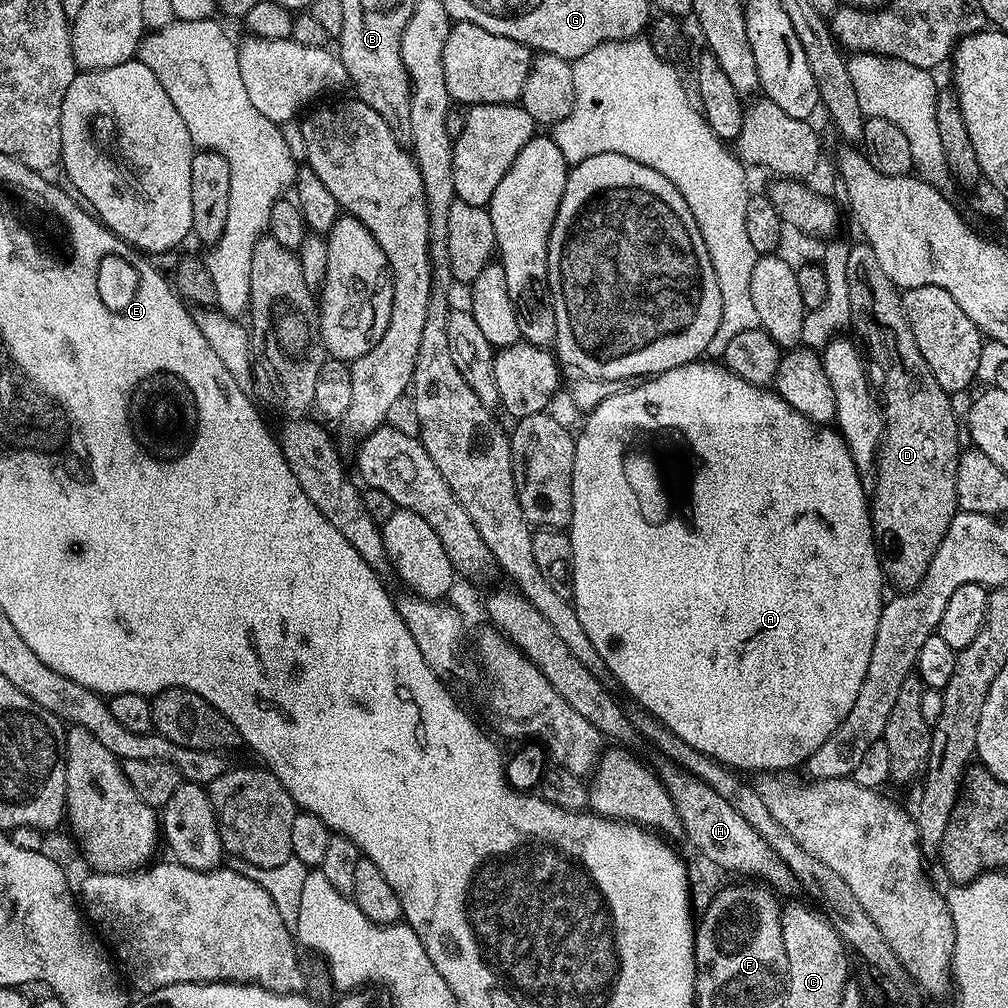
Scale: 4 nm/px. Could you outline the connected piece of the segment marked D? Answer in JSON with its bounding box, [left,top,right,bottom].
[846,242,958,594]

